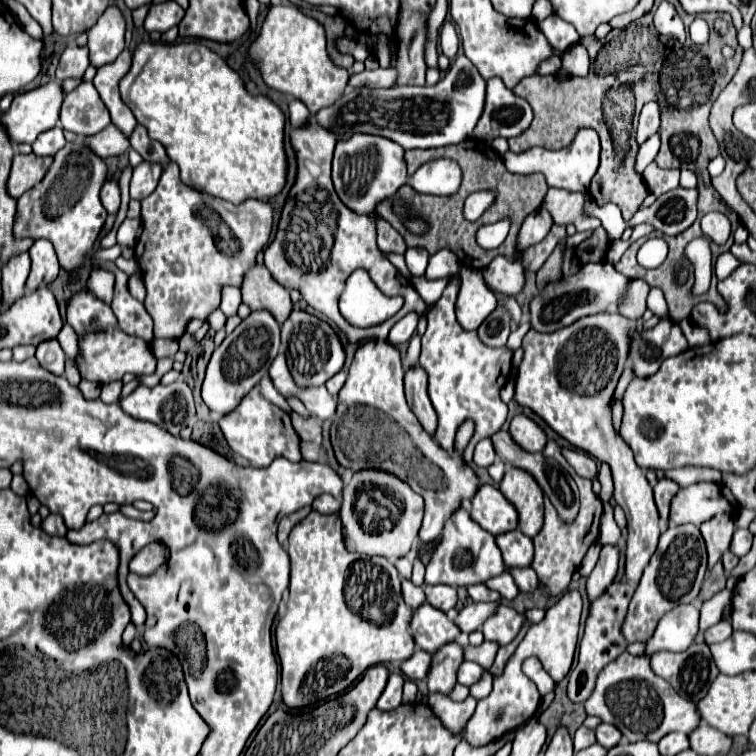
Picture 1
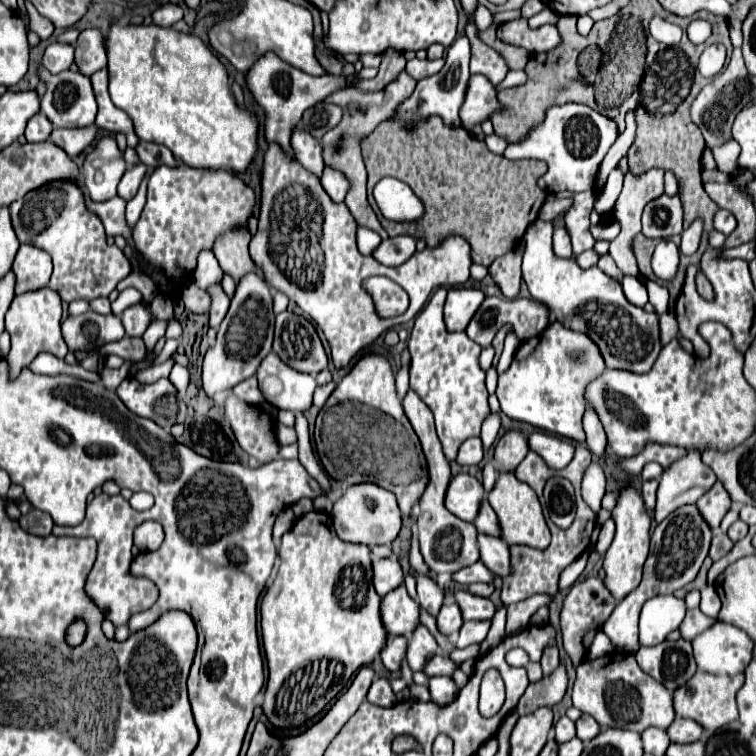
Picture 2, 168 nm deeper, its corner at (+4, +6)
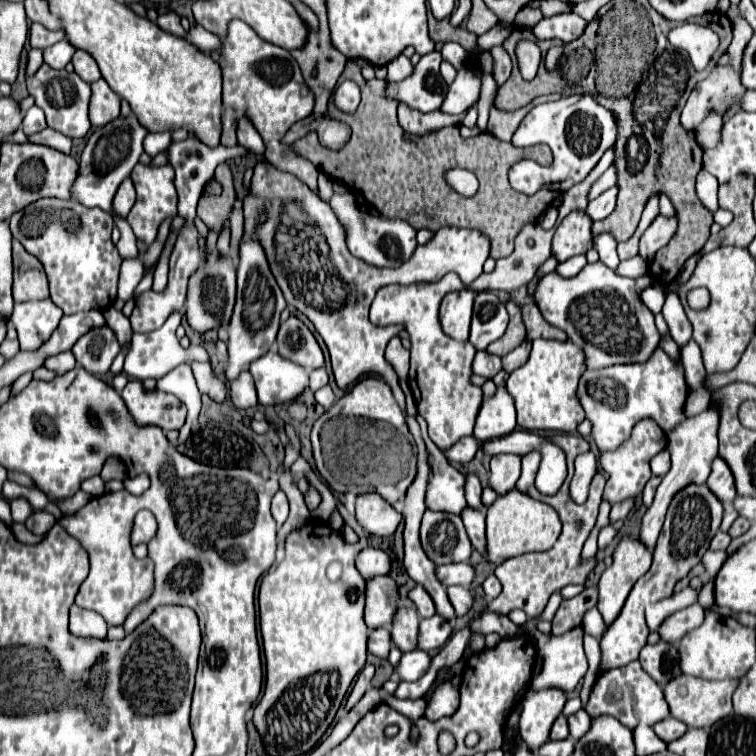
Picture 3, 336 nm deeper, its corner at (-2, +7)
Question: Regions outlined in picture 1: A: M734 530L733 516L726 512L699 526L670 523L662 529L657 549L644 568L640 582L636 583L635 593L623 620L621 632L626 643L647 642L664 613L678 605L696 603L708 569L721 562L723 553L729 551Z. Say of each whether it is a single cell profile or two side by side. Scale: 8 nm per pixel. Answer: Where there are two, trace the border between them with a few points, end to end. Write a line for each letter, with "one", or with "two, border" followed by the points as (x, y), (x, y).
A: two, border (699, 526), (700, 534), (706, 547), (706, 566), (708, 568)

